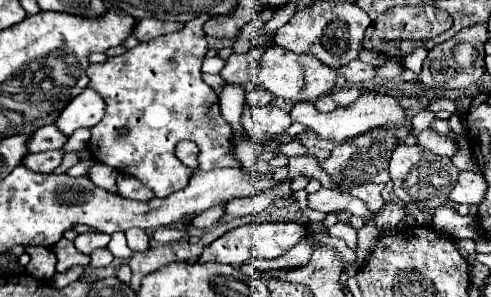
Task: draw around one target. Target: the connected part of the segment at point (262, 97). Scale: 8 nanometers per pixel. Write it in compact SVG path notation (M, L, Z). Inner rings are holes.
M251 90L247 94L245 106L267 106L267 104L271 104L271 100L273 100L273 96L267 90Z

